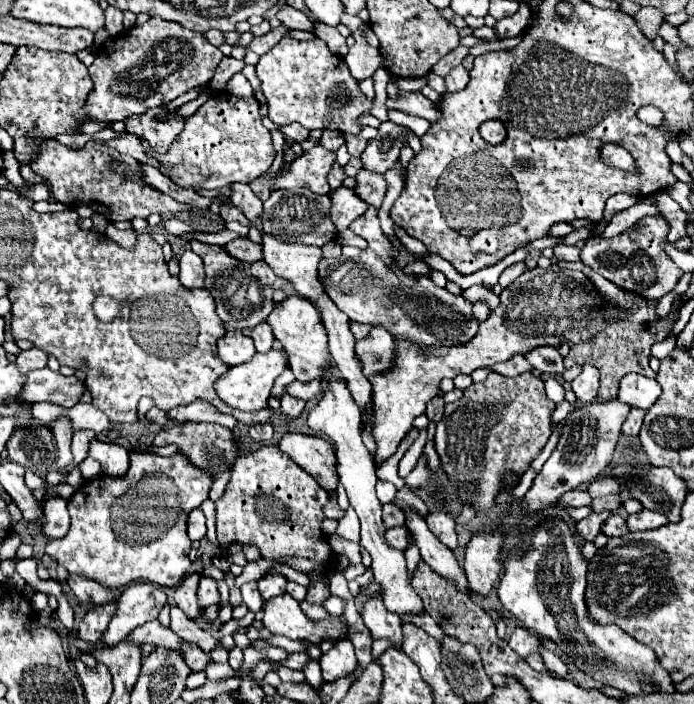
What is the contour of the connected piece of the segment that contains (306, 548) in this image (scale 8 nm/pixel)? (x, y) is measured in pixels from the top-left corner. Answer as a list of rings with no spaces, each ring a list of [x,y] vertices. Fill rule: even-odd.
[[[265,446],[253,454],[241,456],[233,470],[231,470],[231,480],[225,488],[225,494],[215,502],[215,512],[217,512],[217,540],[221,548],[227,548],[229,544],[255,544],[261,548],[263,558],[273,560],[279,556],[299,556],[299,558],[311,558],[321,562],[323,566],[333,566],[327,564],[335,560],[335,552],[327,544],[323,532],[321,532],[321,522],[323,522],[323,506],[329,500],[327,492],[311,478],[301,466],[297,466],[289,456],[285,456],[277,446]]]

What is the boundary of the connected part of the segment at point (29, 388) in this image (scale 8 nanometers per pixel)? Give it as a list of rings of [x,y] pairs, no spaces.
[[[43,368],[27,374],[27,384],[21,398],[27,402],[51,402],[71,408],[81,400],[85,390],[85,382],[77,376],[63,376],[61,372]]]

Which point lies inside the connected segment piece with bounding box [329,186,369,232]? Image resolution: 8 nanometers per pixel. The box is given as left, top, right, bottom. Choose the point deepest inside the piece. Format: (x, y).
(346, 206)

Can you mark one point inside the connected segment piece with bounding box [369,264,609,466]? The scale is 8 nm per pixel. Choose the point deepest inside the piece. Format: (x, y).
(549, 306)

